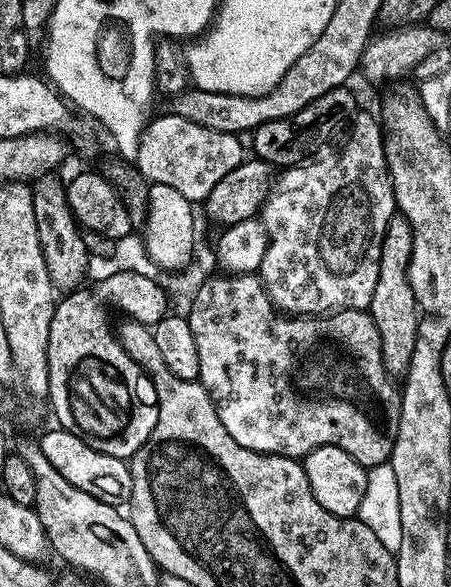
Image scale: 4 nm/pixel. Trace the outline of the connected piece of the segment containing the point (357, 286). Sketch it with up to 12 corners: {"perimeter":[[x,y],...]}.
{"perimeter":[[379,118],[281,170],[260,276],[290,315],[369,310],[396,216]]}

